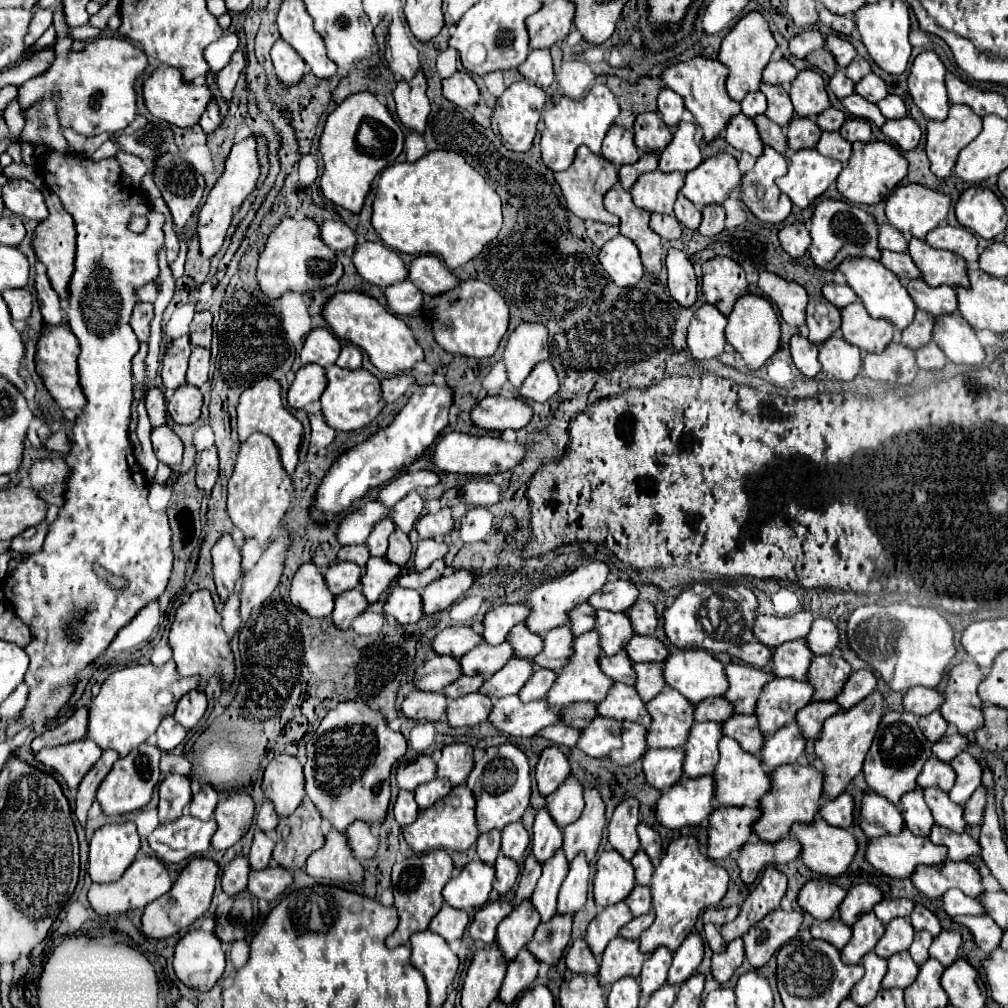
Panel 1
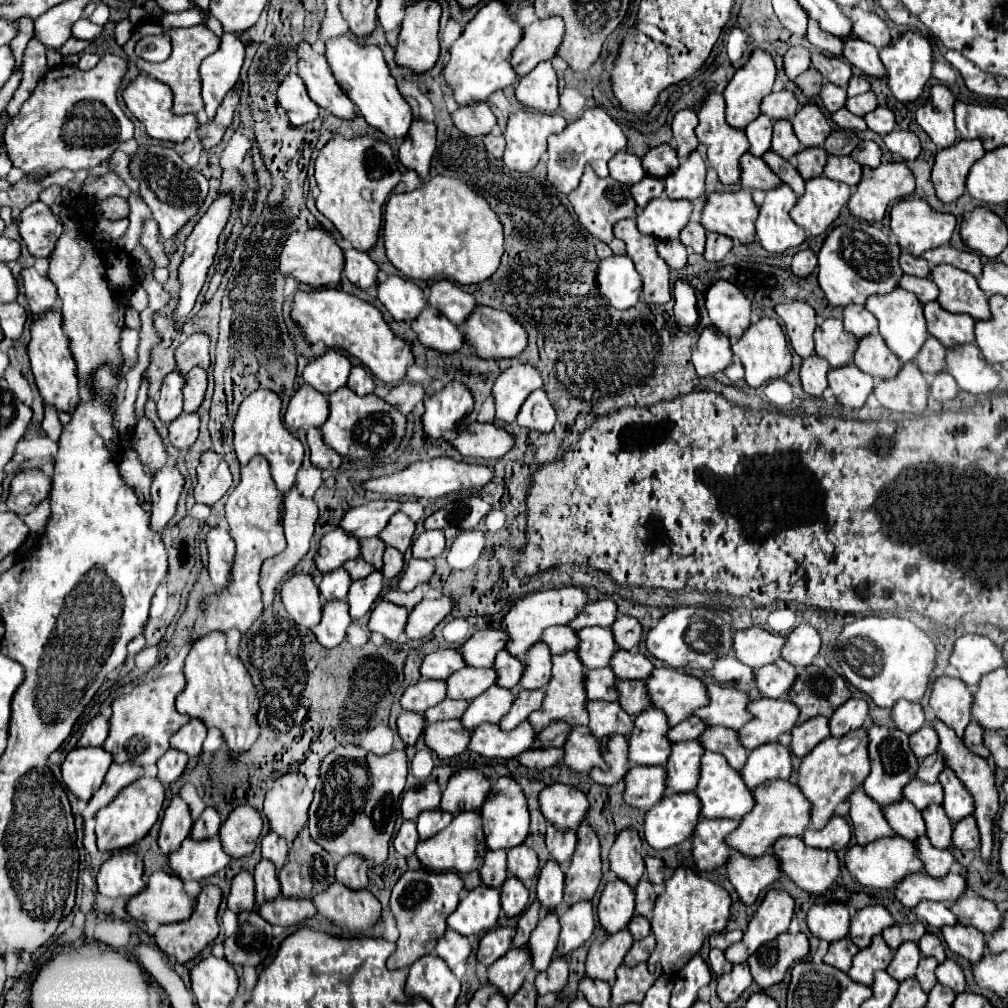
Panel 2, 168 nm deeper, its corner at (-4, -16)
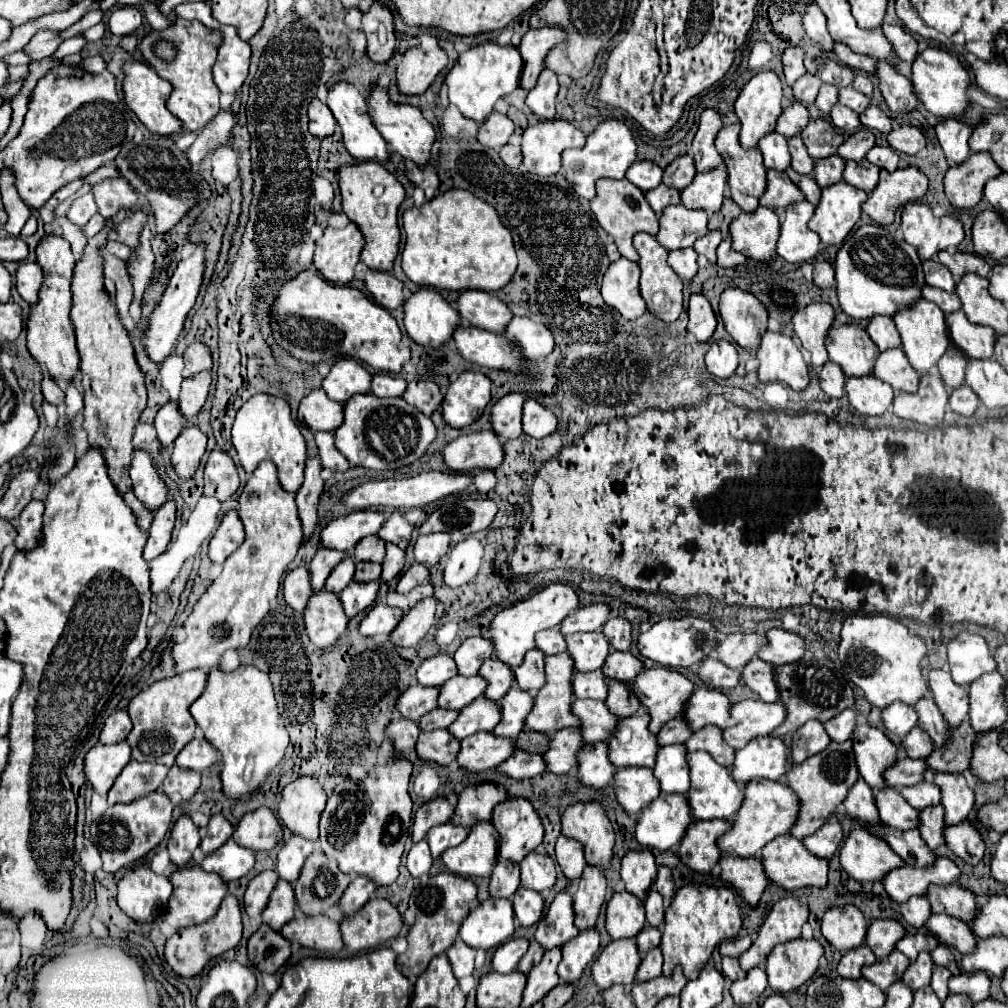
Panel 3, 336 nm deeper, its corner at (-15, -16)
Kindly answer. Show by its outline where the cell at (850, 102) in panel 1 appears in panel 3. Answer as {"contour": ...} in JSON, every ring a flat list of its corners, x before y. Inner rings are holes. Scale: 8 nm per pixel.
{"contour":[[835,104,829,112,829,120,835,128,843,130,843,132,855,132,861,128,861,122,859,122,859,116,855,112,851,112,849,108,841,106,841,104]]}

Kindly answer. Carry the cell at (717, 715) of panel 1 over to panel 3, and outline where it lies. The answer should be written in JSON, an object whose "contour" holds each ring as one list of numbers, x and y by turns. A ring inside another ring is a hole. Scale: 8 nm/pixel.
{"contour":[[683,718,671,720,667,722,667,726,663,726,657,734,659,746,667,746,667,744,685,744,685,740,691,736,691,730,685,726]]}

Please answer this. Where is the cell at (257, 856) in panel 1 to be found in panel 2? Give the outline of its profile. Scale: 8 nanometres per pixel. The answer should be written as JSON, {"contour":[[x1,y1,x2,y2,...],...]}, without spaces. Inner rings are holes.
{"contour":[[260,860,254,870,254,882,256,882,256,906,262,902,268,902,280,894,280,882,276,878,276,868,270,860]]}

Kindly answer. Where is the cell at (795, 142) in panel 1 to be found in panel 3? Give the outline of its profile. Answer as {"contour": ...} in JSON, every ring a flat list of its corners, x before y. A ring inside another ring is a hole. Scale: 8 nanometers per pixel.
{"contour":[[831,156,831,158,823,158,817,160,815,170,813,170,813,178,817,180,817,184,821,188,827,188,835,182,841,182,841,174,843,174,845,162,839,156]]}

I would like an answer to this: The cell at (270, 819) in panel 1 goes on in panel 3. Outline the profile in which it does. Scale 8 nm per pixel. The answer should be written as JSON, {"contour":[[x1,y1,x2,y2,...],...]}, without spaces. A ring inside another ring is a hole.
{"contour":[[293,836,291,840,287,840,277,856,277,872,279,872,281,880,293,884,299,878,299,872,305,864,307,856,313,850,315,850,315,842,311,842,307,838]]}

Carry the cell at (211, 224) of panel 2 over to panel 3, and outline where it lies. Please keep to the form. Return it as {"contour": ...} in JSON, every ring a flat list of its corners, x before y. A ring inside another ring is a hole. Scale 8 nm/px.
{"contour":[[199,244,197,250,187,258,181,260,173,272,173,276,169,278,169,284,165,288,165,292,161,294,159,304,155,306,155,310,149,316,147,328,145,328,145,338,143,338,143,350,149,356,149,360,153,360,155,364,161,364,165,356,171,354,173,344,177,340,177,336,183,330,185,318,189,314,189,310,193,308,197,294,199,294,199,286,203,282,203,268,205,268,205,244]]}

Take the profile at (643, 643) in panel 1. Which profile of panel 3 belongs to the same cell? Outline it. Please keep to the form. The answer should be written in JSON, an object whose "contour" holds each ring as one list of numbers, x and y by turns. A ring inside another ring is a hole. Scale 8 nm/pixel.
{"contour":[[611,652,607,662,603,664,601,672,607,678,615,678,621,682,631,682,639,672,643,672,643,664,639,658,631,656,629,652]]}

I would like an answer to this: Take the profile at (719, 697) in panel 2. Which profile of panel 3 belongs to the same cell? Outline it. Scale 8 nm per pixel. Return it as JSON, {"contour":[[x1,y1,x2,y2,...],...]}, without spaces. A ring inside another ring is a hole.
{"contour":[[701,686,689,696,683,710,683,720,691,730,703,728,705,724,713,724,723,730,731,726,729,708,731,702,725,694,721,694,715,688]]}

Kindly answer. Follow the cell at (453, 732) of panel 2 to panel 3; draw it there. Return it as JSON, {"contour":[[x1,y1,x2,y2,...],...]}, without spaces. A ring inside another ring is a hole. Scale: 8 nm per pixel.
{"contour":[[447,730,421,732,415,752,423,762,435,762,439,766,449,766,457,758,459,740,451,738]]}

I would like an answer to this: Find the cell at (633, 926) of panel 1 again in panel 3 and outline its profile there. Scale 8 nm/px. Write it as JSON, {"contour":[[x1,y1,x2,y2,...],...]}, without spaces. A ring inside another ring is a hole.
{"contour":[[653,948,645,954,639,970,637,970,637,976,635,976,635,982,647,982,647,980,653,980,653,978,659,978,661,976,661,964,663,964,663,956,661,956,661,950,659,948]]}

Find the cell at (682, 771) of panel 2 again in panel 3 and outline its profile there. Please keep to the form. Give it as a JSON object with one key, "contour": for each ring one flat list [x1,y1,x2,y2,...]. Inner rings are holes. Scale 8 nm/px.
{"contour":[[661,746,655,760,655,778,659,780,661,792,685,794,689,788,689,766,685,760,685,746]]}

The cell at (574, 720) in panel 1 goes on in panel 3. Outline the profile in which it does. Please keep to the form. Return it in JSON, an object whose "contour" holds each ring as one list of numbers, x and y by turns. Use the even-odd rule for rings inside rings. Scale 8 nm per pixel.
{"contour":[[521,730,519,736,515,738,515,748,517,750,525,750,525,752,535,752,541,754,547,750,549,738,541,736,539,732,531,732,531,730]]}

